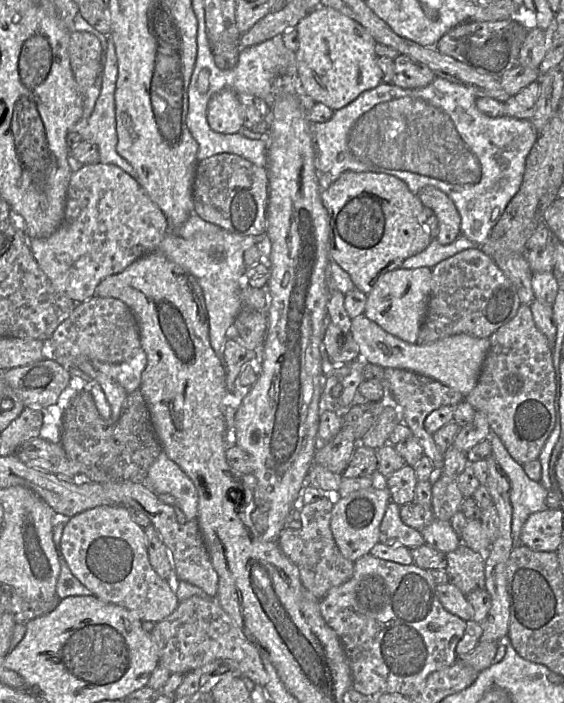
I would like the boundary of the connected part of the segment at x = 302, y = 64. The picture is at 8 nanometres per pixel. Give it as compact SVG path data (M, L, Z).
M325 6L308 12L296 26L299 47L295 52L297 74L302 92L316 103L322 103L333 112L339 110L362 92L383 82L383 73L377 64L376 41L359 23L339 11Z

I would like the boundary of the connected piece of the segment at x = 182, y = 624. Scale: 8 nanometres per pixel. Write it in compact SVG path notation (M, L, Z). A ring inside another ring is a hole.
M193 596L180 602L172 614L155 624L152 638L157 646L159 665L165 667L171 674L186 675L212 661L228 659L237 663L242 676L250 678L257 685L264 686L268 682L268 674L257 649L242 635L216 598L204 599Z

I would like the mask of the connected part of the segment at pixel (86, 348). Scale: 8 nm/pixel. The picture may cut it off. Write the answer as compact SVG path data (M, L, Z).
M95 295L75 304L70 315L54 331L51 347L56 362L67 370L78 369L78 364L83 361L98 360L119 364L141 349L137 320L131 309L121 300Z

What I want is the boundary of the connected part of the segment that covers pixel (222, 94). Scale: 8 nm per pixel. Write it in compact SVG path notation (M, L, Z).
M223 89L214 94L207 105L210 128L222 134L235 134L243 127L243 100L232 90Z

